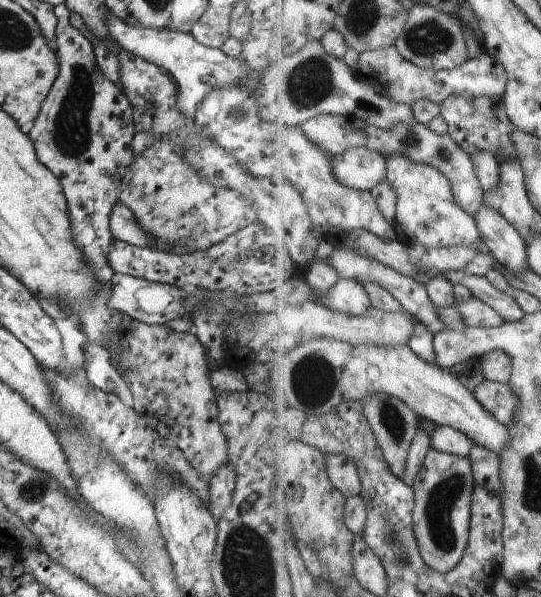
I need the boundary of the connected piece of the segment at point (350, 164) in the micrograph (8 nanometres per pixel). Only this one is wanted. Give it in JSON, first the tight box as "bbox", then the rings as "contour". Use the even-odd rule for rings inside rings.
{"bbox":[334,147,390,190],"contour":[[[355,147],[334,158],[336,176],[345,186],[359,190],[377,188],[390,173],[390,159],[379,150]]]}

